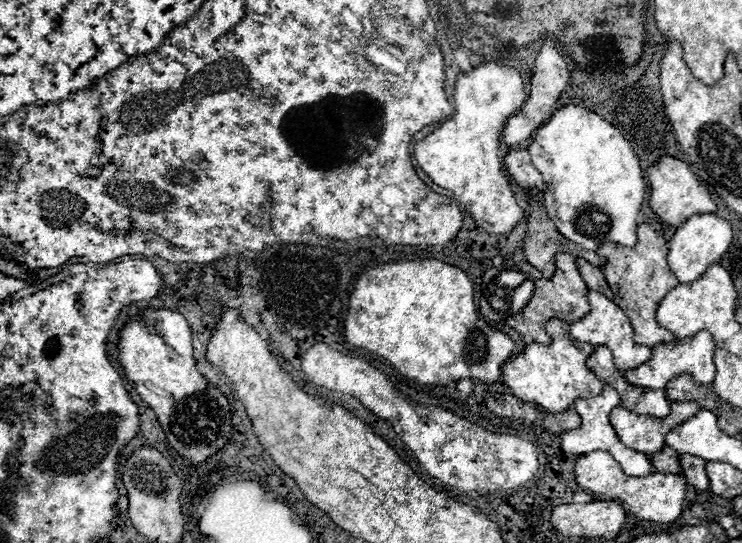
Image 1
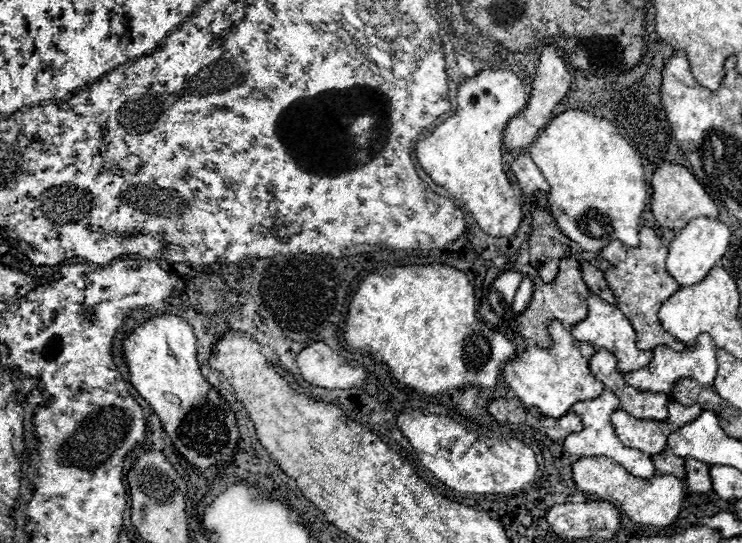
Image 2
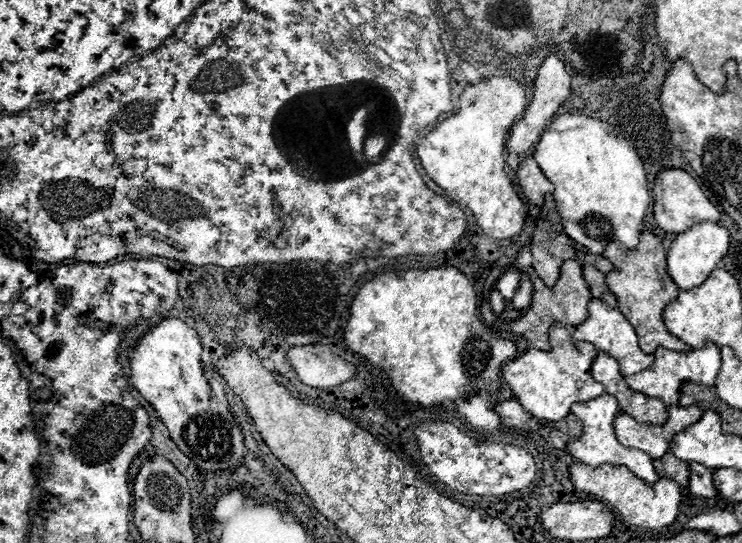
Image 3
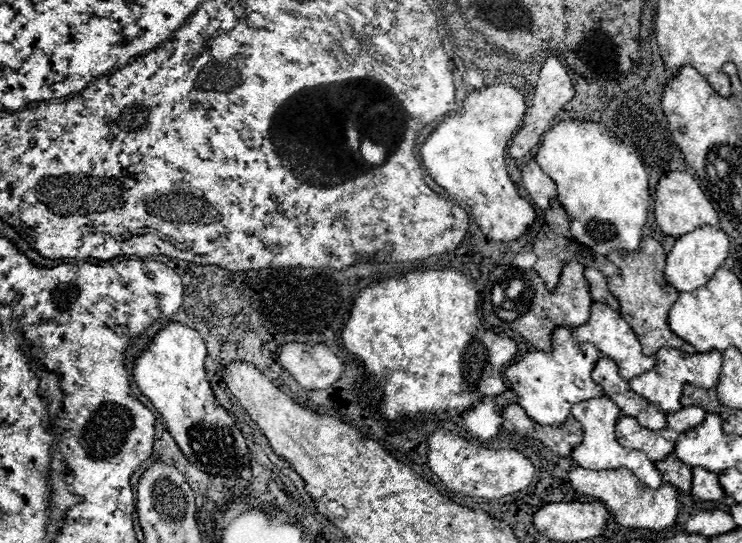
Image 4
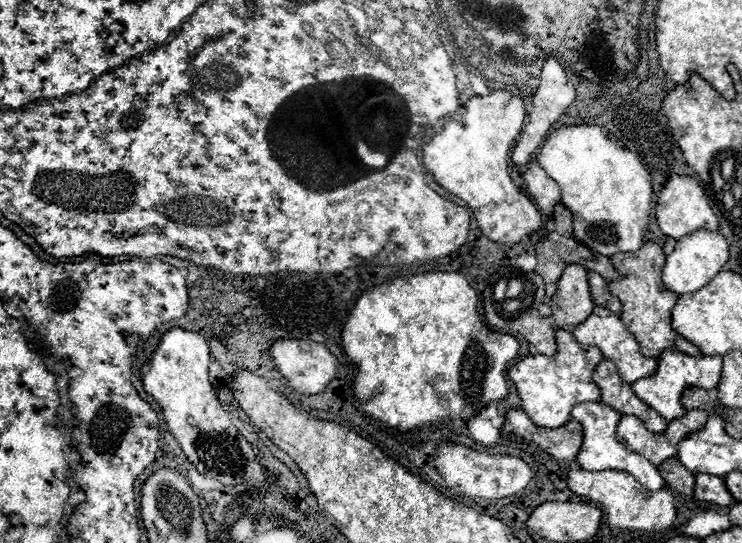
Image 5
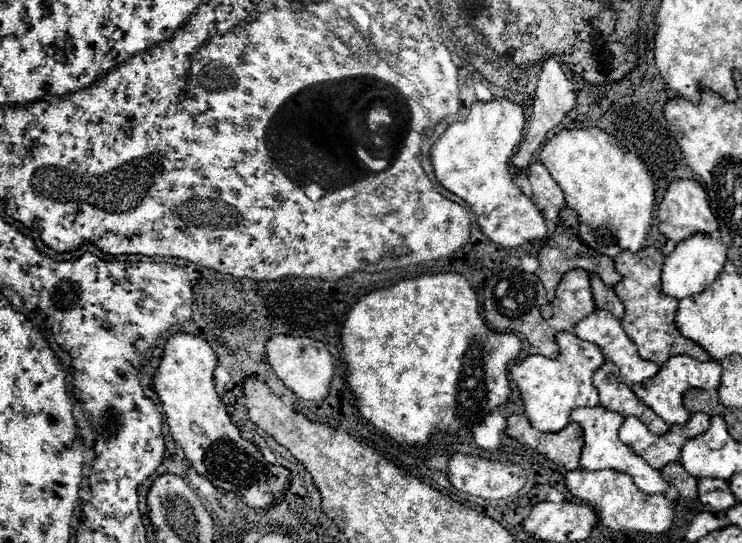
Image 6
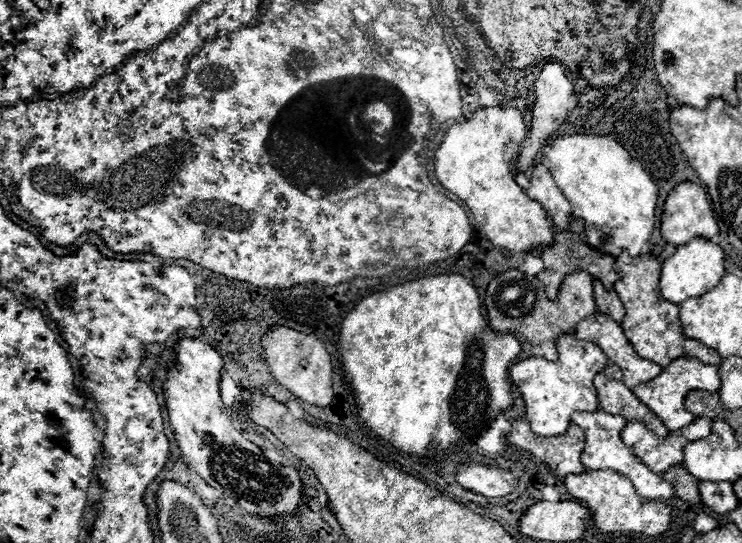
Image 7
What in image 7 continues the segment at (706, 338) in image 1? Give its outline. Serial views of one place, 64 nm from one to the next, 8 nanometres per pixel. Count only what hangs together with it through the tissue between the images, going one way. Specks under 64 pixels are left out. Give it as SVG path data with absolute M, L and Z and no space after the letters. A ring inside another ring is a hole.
M676 358L672 360L672 364L668 364L668 368L664 368L660 372L660 376L656 376L656 380L648 380L648 384L636 386L632 388L632 392L636 394L636 398L646 404L670 430L680 430L688 424L692 424L692 420L696 418L694 414L684 410L684 398L690 390L708 390L708 392L716 392L716 388L720 388L720 368L718 366L710 366L710 364L702 364L700 360L692 360L692 358Z

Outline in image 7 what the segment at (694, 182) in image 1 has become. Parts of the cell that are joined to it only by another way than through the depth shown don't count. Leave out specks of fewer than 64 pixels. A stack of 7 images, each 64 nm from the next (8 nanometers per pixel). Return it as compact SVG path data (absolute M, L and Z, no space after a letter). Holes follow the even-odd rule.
M694 182L676 184L676 188L672 188L672 192L668 194L668 198L664 202L662 216L660 216L660 232L662 232L662 238L674 246L686 244L688 240L692 240L696 236L702 236L702 238L716 236L718 224L714 220L706 190Z

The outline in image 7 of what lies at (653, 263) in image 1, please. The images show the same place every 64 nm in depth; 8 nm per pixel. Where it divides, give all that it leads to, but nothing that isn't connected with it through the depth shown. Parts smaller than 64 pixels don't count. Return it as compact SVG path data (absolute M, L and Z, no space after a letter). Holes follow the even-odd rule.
M626 250L616 258L614 262L616 272L620 274L620 280L614 284L614 290L618 294L618 298L622 300L624 308L626 308L626 316L622 320L622 330L626 332L628 342L632 342L634 350L654 362L660 364L662 368L666 368L672 360L684 356L684 358L698 358L704 364L714 364L720 366L722 358L702 346L696 340L684 338L682 334L682 326L680 326L680 318L678 318L678 306L660 298L658 292L658 276L660 276L660 262L656 260L654 254L638 254L638 256L630 256Z

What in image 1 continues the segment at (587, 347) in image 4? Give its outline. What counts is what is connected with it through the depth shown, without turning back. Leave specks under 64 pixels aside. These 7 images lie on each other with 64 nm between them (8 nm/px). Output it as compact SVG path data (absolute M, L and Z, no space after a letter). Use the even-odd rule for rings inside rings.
M560 318L549 320L546 330L552 336L552 344L528 344L516 358L504 364L502 378L516 398L520 398L522 402L534 402L536 406L556 414L570 408L576 398L598 396L604 384L586 366L586 358L594 352L594 346L574 340L568 332L568 324Z

